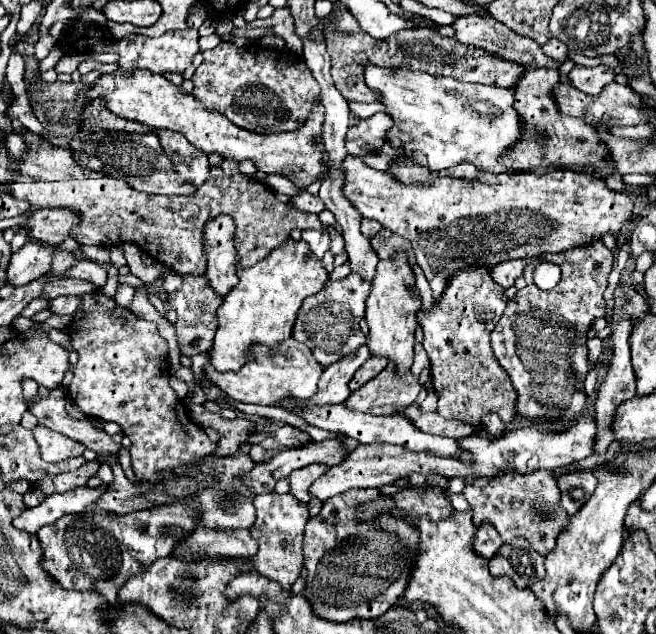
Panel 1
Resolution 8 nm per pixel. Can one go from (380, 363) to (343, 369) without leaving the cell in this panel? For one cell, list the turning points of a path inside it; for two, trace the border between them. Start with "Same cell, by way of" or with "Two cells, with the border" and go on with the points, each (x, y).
Two cells, with the border (351, 392), (349, 387), (350, 380), (354, 377), (356, 370), (359, 370), (360, 366), (371, 357)

